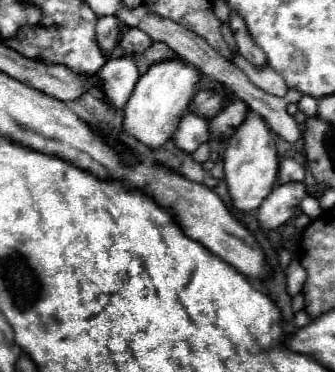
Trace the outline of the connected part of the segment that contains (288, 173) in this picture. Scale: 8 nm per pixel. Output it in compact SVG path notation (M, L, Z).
M292 157L282 159L280 173L278 173L278 177L280 177L282 183L288 183L288 181L304 181L304 175L306 175L306 169L296 159L292 159Z

